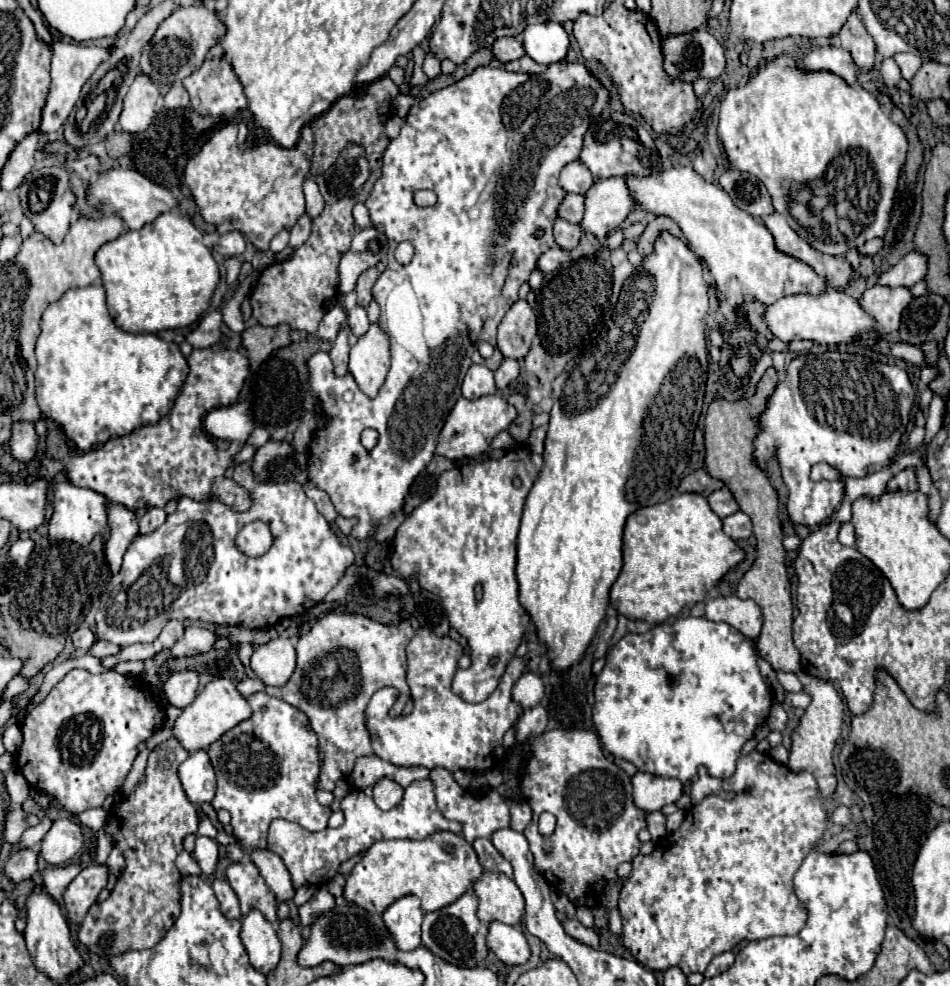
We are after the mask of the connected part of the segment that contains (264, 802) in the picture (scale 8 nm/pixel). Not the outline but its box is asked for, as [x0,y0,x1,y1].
[208,692,332,854]

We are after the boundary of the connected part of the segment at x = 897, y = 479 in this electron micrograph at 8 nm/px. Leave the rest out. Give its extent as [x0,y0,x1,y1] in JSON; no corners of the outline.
[886,468,918,490]

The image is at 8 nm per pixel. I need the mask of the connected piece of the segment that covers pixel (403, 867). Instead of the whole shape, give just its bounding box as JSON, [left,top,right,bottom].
[344,832,480,914]

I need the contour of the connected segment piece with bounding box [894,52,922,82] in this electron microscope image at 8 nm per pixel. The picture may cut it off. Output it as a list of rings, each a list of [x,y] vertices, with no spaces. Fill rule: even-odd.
[[[906,52],[906,54],[896,54],[896,56],[894,56],[894,60],[896,60],[896,64],[900,66],[902,76],[904,76],[908,82],[912,80],[912,76],[914,76],[914,74],[918,72],[918,68],[922,66],[920,56],[910,54],[910,52]]]

